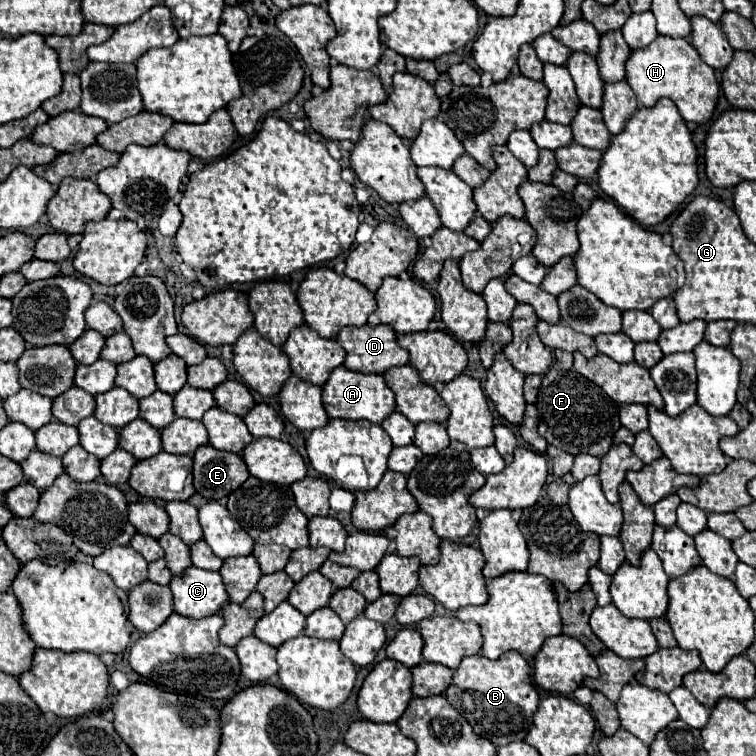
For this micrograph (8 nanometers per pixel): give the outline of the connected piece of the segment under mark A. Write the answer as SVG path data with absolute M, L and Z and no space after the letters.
M339 366L331 372L331 378L323 386L323 404L329 418L345 418L345 420L369 420L373 424L381 424L389 414L395 412L395 394L387 386L383 376L369 376L351 372L345 366Z

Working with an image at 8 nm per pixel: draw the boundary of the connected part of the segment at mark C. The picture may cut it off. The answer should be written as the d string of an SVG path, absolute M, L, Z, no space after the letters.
M191 566L183 574L173 576L169 586L175 598L175 612L187 618L205 618L217 614L229 602L219 572Z

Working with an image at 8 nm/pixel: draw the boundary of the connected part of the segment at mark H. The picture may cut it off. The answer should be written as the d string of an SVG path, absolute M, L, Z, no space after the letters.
M657 36L647 48L633 50L627 64L627 82L641 106L651 108L659 98L671 98L687 122L705 124L711 120L719 100L719 80L715 70L707 66L699 52L685 38Z

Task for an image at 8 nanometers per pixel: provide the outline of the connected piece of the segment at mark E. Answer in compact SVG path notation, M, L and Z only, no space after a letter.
M201 446L193 454L193 462L193 486L207 500L229 496L249 478L243 458L233 452Z

